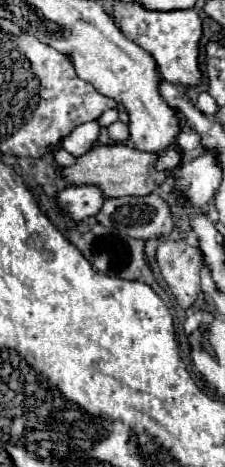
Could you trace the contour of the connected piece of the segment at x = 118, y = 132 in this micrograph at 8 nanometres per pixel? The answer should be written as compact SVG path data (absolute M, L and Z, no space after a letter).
M115 121L113 125L109 125L109 137L113 143L125 143L129 139L129 127L121 121Z

